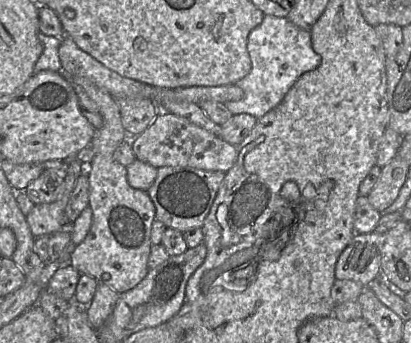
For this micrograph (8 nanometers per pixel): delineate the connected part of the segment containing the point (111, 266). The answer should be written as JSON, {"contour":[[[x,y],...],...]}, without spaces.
{"contour":[[[74,76],[73,81],[83,87],[88,97],[95,102],[103,118],[103,126],[95,131],[92,138],[90,147],[93,158],[86,167],[92,224],[85,239],[71,251],[70,266],[122,294],[136,287],[149,271],[151,230],[156,209],[147,191],[129,185],[127,167],[113,158],[116,148],[128,139],[116,100],[105,89],[86,78]]]}

